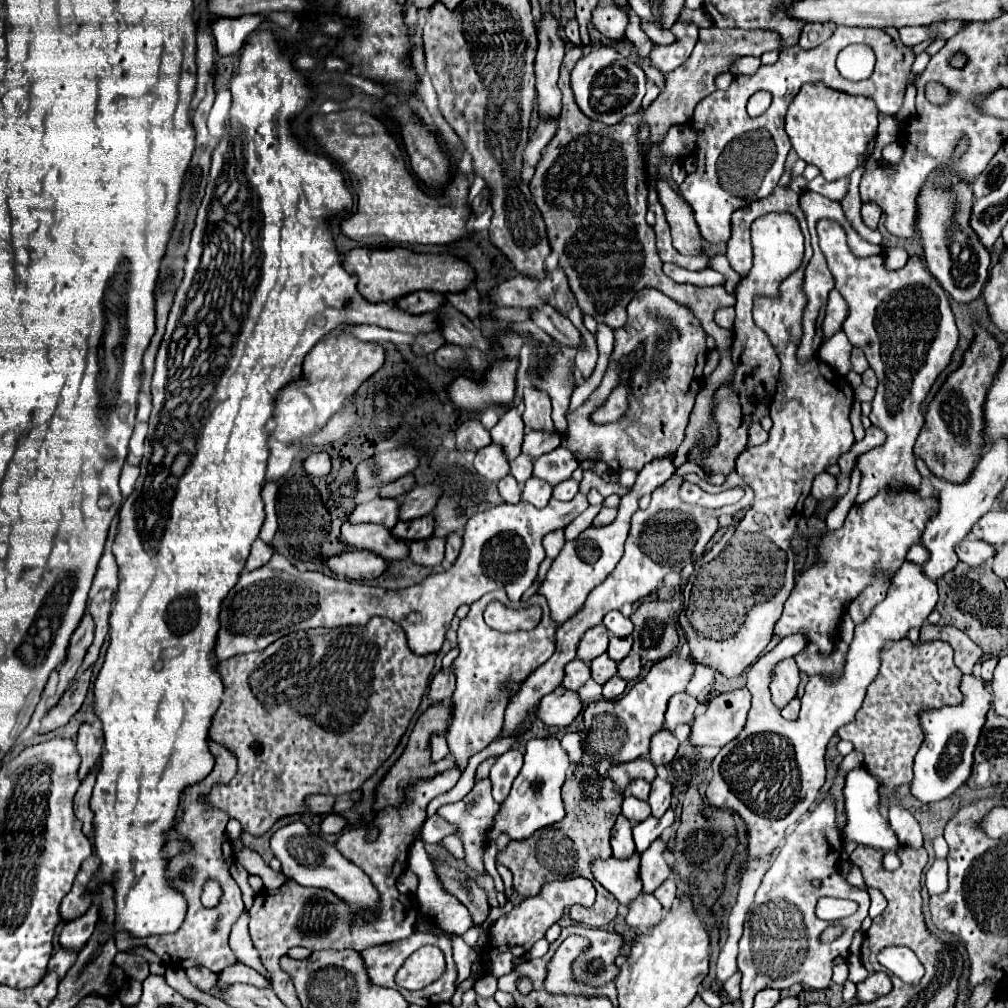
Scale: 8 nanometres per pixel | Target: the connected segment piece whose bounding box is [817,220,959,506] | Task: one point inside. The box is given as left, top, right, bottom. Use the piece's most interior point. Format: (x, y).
(891, 318)

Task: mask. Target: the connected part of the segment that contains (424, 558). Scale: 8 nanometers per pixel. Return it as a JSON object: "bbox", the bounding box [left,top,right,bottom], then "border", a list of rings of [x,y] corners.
{"bbox":[409,536,445,568],"border":[[[431,536],[431,538],[425,538],[425,540],[415,540],[409,546],[411,546],[409,558],[415,564],[421,564],[421,566],[435,568],[445,558],[445,538]]]}

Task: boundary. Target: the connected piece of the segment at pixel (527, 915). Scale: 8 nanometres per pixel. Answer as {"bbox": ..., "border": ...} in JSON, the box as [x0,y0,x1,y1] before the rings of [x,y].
{"bbox":[489,876,595,956],"border":[[[573,876],[573,878],[565,878],[561,882],[551,882],[549,886],[543,888],[541,894],[537,894],[535,898],[527,898],[525,902],[513,906],[513,910],[505,916],[501,916],[493,926],[491,926],[491,938],[489,940],[497,940],[495,944],[501,944],[503,948],[507,948],[513,956],[525,956],[525,952],[529,952],[529,948],[545,936],[547,928],[551,924],[555,924],[561,916],[563,916],[563,908],[573,906],[573,904],[581,904],[585,908],[593,906],[595,902],[595,888],[587,878],[581,876]]]}

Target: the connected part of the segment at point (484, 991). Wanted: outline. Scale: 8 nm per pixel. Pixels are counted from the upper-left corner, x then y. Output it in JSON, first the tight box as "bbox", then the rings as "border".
{"bbox":[475,974,497,998],"border":[[[485,974],[485,976],[475,984],[475,992],[477,992],[479,996],[483,996],[483,998],[493,996],[493,994],[497,992],[497,978]]]}

